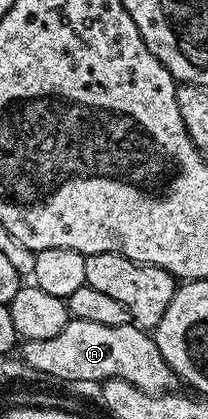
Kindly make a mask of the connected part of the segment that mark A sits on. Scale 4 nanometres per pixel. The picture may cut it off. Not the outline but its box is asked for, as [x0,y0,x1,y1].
[18,319,182,396]

